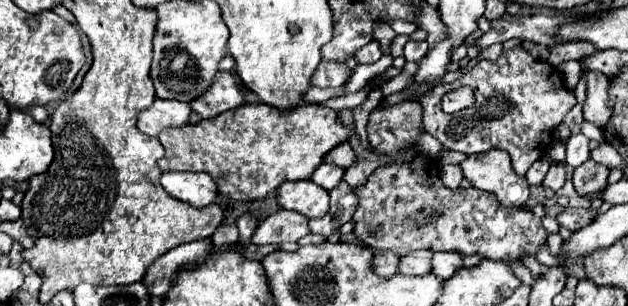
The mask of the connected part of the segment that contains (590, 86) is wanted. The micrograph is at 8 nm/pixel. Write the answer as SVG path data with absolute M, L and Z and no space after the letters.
M588 70L586 72L586 102L584 102L584 120L596 124L596 126L606 126L610 120L610 110L608 110L608 84L610 78L602 72Z

